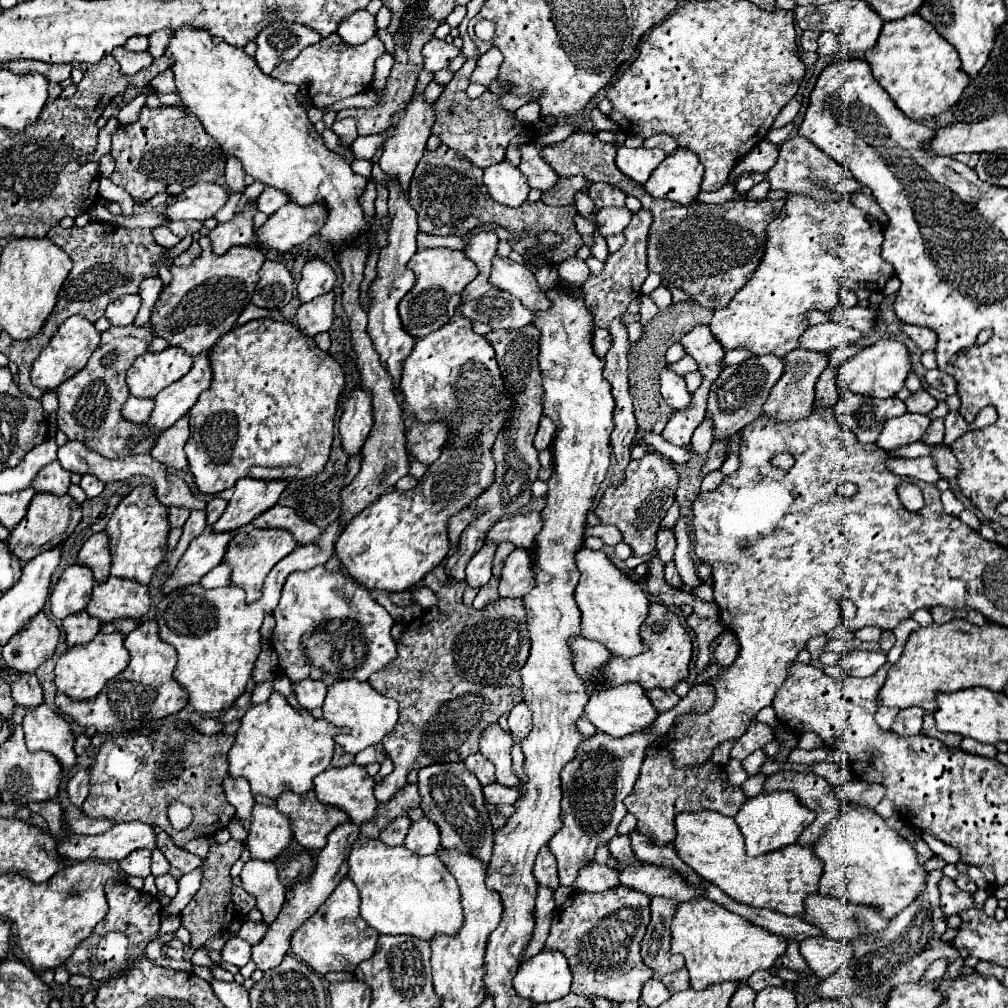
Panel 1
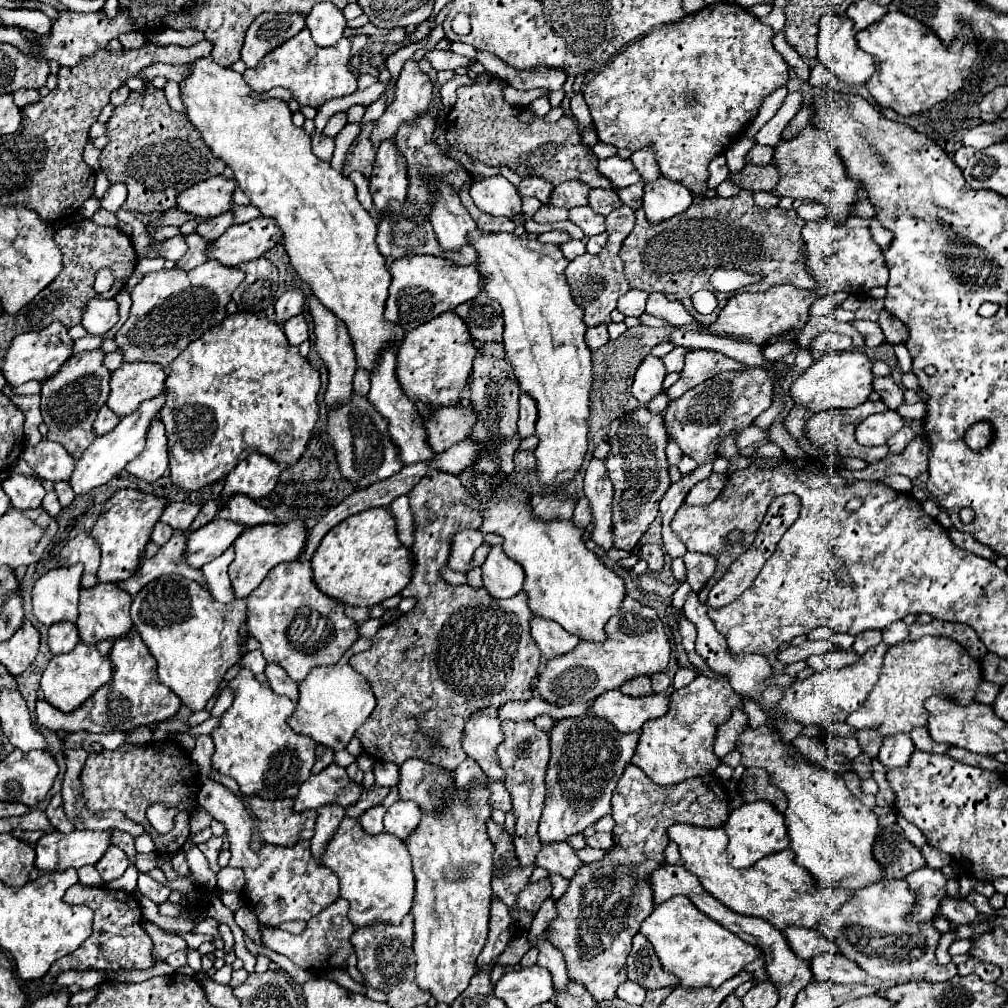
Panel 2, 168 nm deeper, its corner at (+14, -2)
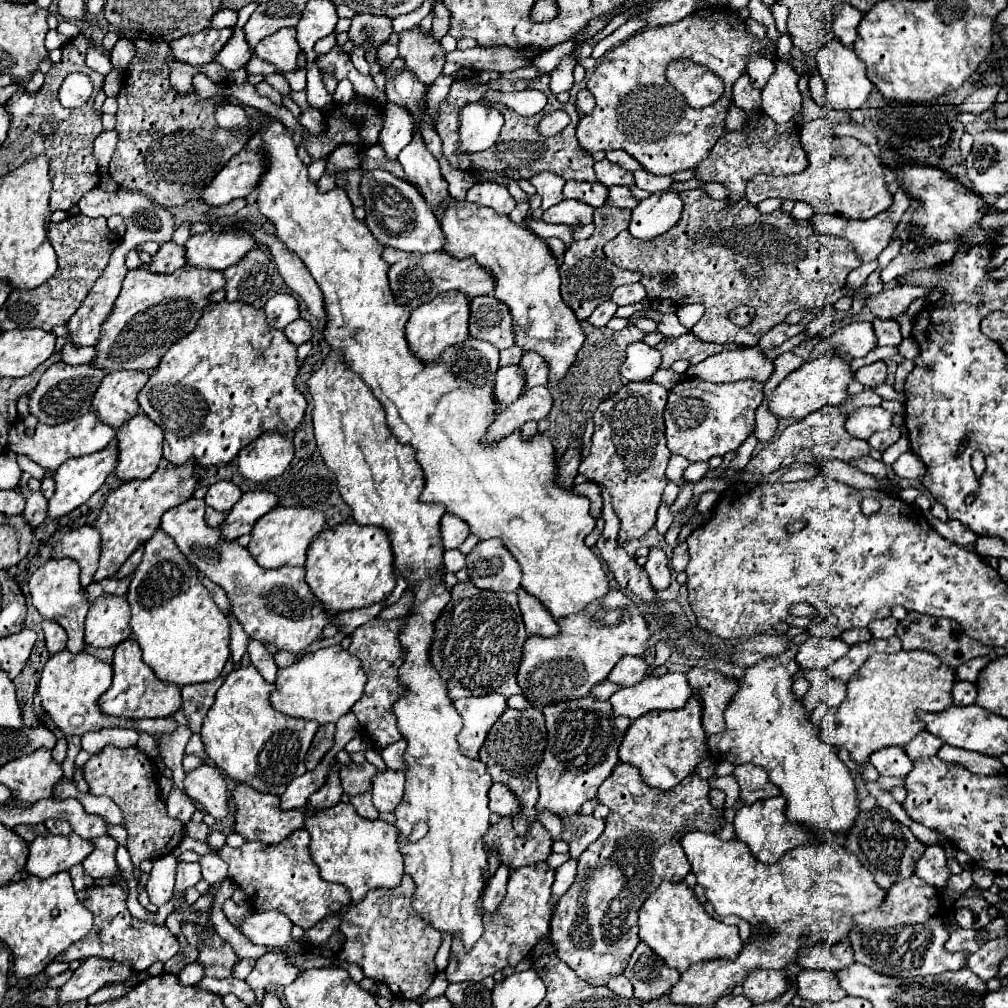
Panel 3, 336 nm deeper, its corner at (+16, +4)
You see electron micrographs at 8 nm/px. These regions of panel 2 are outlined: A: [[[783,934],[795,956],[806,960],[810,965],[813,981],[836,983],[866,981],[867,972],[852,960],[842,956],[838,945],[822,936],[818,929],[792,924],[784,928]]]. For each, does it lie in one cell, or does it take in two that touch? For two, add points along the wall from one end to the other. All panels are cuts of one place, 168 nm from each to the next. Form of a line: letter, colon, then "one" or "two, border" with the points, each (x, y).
A: two, border (839, 953), (824, 952), (806, 960)

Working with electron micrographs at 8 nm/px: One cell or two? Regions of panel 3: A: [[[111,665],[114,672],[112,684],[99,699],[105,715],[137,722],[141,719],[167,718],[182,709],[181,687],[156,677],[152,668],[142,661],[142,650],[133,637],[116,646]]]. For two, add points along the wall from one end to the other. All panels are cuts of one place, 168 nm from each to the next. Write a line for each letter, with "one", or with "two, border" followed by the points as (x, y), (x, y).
A: one

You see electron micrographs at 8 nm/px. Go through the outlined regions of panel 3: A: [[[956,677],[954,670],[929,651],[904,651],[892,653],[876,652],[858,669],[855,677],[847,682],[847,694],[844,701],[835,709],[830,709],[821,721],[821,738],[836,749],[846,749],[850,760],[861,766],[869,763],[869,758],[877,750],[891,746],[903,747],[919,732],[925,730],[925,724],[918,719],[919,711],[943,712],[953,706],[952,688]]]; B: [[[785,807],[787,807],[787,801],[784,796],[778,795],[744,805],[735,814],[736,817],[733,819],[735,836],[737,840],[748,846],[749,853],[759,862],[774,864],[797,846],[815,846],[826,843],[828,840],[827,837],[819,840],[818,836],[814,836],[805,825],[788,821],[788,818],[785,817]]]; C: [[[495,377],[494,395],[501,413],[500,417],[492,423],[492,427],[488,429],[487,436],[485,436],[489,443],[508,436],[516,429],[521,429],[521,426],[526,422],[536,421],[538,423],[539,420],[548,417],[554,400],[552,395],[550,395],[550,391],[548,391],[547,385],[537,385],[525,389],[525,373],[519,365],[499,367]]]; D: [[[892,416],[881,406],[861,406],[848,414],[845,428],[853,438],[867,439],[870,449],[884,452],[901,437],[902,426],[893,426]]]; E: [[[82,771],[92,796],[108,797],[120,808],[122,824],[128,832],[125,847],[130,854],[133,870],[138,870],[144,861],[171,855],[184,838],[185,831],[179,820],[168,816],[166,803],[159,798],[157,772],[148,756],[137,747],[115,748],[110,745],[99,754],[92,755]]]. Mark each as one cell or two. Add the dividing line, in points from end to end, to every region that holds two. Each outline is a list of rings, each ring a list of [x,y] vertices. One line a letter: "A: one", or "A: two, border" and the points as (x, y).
A: one
B: one
C: two, border (525, 389), (516, 399), (501, 410)
D: two, border (892, 426), (876, 431), (866, 438)
E: one

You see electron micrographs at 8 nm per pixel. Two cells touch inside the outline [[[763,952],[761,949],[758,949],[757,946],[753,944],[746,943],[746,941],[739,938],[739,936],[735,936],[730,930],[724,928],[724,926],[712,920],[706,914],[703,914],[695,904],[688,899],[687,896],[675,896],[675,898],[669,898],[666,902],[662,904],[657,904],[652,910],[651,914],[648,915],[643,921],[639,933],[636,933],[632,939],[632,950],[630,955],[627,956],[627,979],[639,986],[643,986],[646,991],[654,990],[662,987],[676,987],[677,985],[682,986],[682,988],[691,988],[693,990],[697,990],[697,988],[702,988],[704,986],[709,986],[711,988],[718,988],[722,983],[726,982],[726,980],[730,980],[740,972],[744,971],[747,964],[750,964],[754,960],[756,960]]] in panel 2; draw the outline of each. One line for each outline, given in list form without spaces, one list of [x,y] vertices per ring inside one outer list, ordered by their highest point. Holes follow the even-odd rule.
[[[675,896],[655,905],[642,921],[639,933],[652,943],[662,968],[677,977],[679,986],[693,990],[704,986],[720,987],[763,954],[757,946],[746,943],[703,914],[687,896]]]
[[[641,933],[632,939],[632,950],[627,956],[627,979],[646,991],[662,987],[676,987],[679,980],[662,968],[652,943]]]

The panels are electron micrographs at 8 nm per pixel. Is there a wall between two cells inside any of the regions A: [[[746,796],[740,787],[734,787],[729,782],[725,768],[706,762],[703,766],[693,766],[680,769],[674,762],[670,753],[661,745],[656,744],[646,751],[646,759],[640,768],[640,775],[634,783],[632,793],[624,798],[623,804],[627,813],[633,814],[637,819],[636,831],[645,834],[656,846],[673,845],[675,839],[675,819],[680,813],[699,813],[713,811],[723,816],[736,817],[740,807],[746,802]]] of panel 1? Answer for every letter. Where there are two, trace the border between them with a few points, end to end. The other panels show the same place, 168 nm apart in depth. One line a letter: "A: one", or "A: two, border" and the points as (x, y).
A: one

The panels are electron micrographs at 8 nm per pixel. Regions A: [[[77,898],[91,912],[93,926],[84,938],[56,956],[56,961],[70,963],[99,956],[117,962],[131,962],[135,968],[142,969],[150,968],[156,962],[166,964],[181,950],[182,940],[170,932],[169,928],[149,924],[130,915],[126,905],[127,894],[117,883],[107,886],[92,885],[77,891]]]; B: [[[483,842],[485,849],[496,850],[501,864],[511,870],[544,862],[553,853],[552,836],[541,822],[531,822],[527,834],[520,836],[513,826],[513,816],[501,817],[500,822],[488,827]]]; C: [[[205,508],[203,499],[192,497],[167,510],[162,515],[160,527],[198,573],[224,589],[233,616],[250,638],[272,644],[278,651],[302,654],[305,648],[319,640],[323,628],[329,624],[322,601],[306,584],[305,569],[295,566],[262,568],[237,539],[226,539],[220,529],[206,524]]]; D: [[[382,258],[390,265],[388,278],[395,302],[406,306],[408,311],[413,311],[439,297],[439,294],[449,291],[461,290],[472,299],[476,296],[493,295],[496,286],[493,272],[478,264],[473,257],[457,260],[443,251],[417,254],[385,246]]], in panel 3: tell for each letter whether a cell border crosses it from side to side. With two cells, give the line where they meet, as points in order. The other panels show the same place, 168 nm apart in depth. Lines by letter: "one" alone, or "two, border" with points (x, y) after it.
A: one
B: one
C: one
D: one

